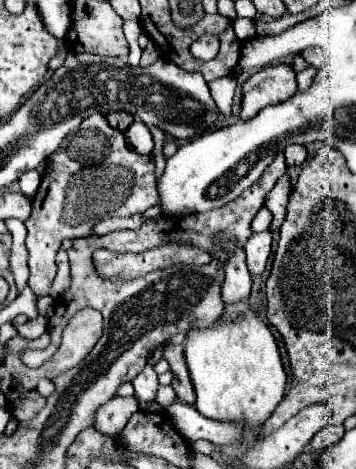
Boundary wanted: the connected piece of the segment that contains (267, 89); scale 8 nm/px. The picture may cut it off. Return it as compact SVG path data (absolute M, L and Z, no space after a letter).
M289 63L269 65L245 81L239 117L251 119L263 107L281 103L289 99L295 91L297 91L297 81L293 67Z

